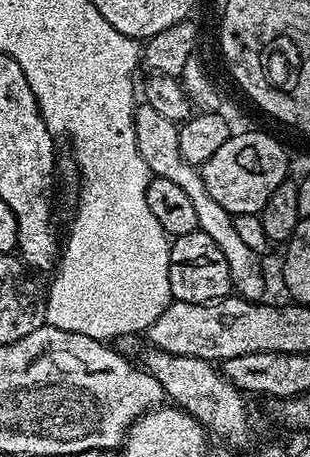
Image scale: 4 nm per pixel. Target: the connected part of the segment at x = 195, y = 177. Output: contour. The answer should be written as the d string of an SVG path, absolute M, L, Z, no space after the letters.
M142 103L135 108L134 128L136 129L137 149L141 159L148 165L155 178L175 182L187 194L197 219L200 231L208 234L220 248L228 263L231 288L250 302L259 302L265 298L266 281L260 267L261 260L248 245L245 245L236 232L234 216L228 214L222 205L217 204L204 185L199 168L184 161L180 155L179 135L177 124L158 114L148 104Z

